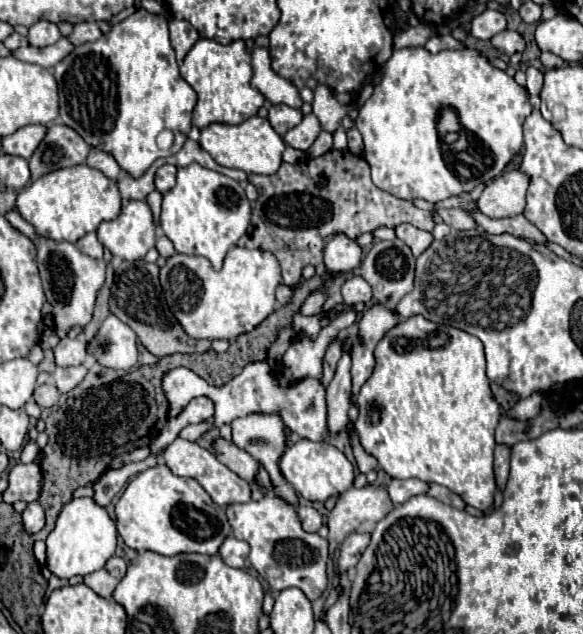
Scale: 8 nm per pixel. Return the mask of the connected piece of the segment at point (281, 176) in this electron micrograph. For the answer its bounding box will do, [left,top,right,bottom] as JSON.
[240,150,434,288]

